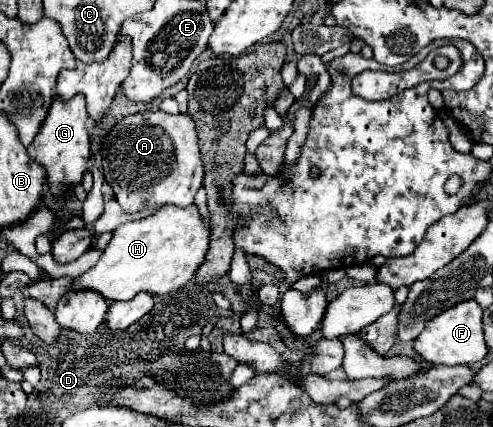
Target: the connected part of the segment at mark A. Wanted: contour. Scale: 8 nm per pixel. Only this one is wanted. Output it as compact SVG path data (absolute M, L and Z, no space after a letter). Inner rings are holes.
M142 111L136 115L124 117L120 123L116 123L110 133L102 141L102 171L106 177L106 183L114 189L116 201L126 213L138 213L148 207L162 207L162 205L178 205L188 207L194 203L194 195L198 187L202 185L204 177L204 163L200 157L200 145L198 145L198 131L194 119L190 119L188 113L164 113L164 111Z

